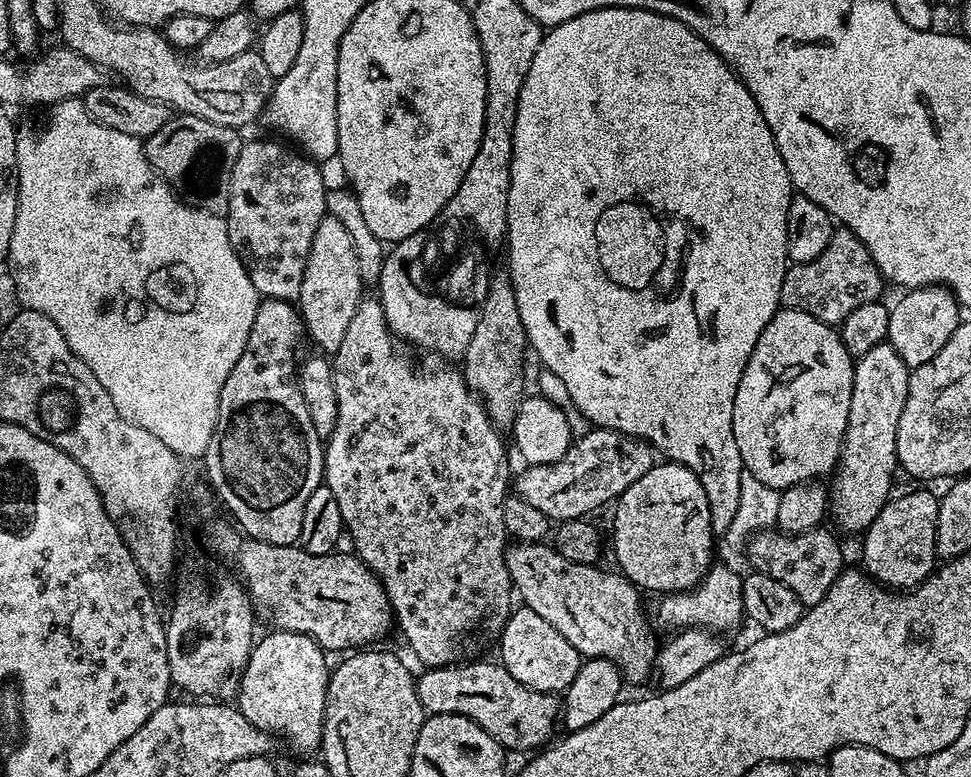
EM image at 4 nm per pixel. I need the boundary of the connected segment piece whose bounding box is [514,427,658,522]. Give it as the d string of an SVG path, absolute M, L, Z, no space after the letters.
M593 427L580 439L573 439L572 445L558 462L534 464L525 467L520 477L515 477L514 492L530 506L542 510L549 521L582 520L591 517L603 504L611 505L642 474L646 474L658 463L658 453L651 444L636 440L609 428Z

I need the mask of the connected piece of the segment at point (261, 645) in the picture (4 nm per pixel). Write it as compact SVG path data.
M279 630L269 633L253 643L248 665L239 675L238 707L241 714L264 732L273 737L285 736L298 751L308 752L304 754L315 753L323 738L329 657L320 643L306 634Z

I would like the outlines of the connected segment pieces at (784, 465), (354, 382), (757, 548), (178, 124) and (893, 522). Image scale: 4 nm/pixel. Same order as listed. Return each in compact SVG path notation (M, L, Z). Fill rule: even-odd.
M781 307L774 314L774 318L770 318L766 330L762 330L754 346L754 354L750 354L750 362L746 362L746 370L742 370L742 382L738 382L738 394L734 394L734 442L738 442L738 450L742 454L745 469L758 478L759 482L779 490L795 484L803 484L813 478L824 478L824 475L827 477L835 469L836 460L840 456L840 447L844 441L846 418L850 414L853 367L853 361L846 358L840 333L833 325L822 323L821 320L806 314L800 308Z
M361 299L358 310L354 310L354 319L346 329L346 338L342 338L342 346L338 346L338 350L331 357L334 394L338 396L338 420L334 422L334 430L324 444L322 484L330 490L330 494L334 494L334 498L338 498L338 510L342 510L347 539L352 539L352 544L356 547L353 548L355 555L380 579L380 585L386 590L388 600L392 603L395 623L398 628L400 624L400 632L404 635L409 650L424 663L425 669L444 668L447 664L459 664L467 657L464 655L472 648L472 640L468 637L471 632L485 628L492 634L499 633L513 607L514 589L510 570L504 561L506 533L502 522L504 498L510 492L508 452L504 449L503 438L500 437L503 436L501 429L493 424L484 403L465 382L463 371L456 366L419 368L412 364L412 356L407 352L409 349L389 330L379 299L368 299Z
M824 526L811 528L809 532L803 532L797 536L790 536L787 532L779 530L753 533L746 544L748 560L752 563L751 567L757 572L765 572L770 578L778 578L778 582L782 582L782 586L790 586L790 590L794 590L794 594L798 594L801 604L805 606L822 602L822 598L826 598L830 586L834 586L834 582L846 567L844 552L840 549L839 542L826 529L827 527Z
M176 114L165 122L162 130L158 130L143 141L142 152L148 161L148 167L163 176L189 205L202 209L207 215L224 218L230 210L230 178L234 174L234 162L238 162L242 143L240 135L235 128L210 122L201 116Z
M908 492L905 496L893 495L888 504L882 506L878 518L874 518L874 522L862 533L863 571L889 590L917 588L928 579L938 567L936 531L939 505L937 493Z

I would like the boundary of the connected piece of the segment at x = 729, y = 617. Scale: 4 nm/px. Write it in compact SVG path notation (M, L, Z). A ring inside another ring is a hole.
M720 562L713 563L700 583L687 592L674 592L663 597L664 600L656 608L654 618L671 630L685 630L688 628L707 628L717 634L725 634L731 628L736 628L740 620L745 619L744 603L742 602L741 573L731 572Z

